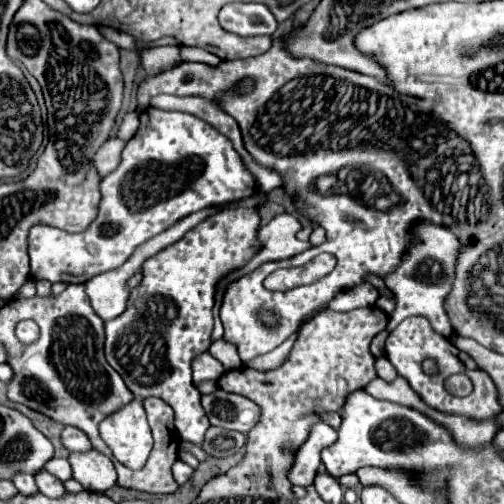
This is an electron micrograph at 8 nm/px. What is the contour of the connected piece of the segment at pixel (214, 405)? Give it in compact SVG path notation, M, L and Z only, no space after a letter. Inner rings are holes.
M216 390L208 396L202 396L202 406L212 426L220 426L226 430L248 432L260 420L260 408L246 400L246 396L230 394L224 390Z

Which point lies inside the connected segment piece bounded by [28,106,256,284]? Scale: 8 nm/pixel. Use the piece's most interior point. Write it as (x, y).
(173, 172)

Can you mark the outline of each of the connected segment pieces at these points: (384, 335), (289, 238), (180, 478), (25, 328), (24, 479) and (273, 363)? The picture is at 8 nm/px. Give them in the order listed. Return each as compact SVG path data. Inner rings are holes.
M384 330L384 332L380 332L376 335L370 345L370 351L374 355L374 357L380 357L383 355L384 344L386 339L388 338L388 330Z
M282 213L275 216L265 227L260 227L258 238L264 244L264 248L244 266L226 275L216 286L214 296L215 305L212 308L214 317L214 332L212 332L212 341L222 338L224 328L219 317L220 307L222 305L223 296L231 283L242 276L260 268L264 262L270 260L282 260L282 258L292 258L296 254L300 254L311 247L310 242L303 242L296 238L297 232L300 230L300 222L294 218L292 214Z
M176 460L176 464L174 464L174 468L172 468L172 472L174 472L174 476L176 476L176 482L182 486L190 476L192 476L192 468L186 464L186 462L182 462L182 460Z
M24 320L20 321L16 326L15 334L18 334L20 338L24 338L24 344L30 344L32 340L36 340L36 336L40 332L38 332L38 324L34 320Z
M20 474L20 476L16 476L16 480L12 480L12 482L14 482L14 486L16 486L22 494L26 494L26 496L38 492L38 486L36 486L34 478L28 476L28 474Z
M294 334L294 336L290 336L290 338L288 338L284 344L280 344L276 350L268 352L268 354L264 354L264 356L256 357L250 362L244 364L244 366L256 368L256 370L264 370L264 372L266 372L266 370L272 370L272 368L278 368L278 366L286 360L288 352L292 350L294 340L296 340L296 334Z

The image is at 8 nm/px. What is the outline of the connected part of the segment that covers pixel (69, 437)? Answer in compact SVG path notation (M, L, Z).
M66 426L62 432L62 444L70 450L70 452L86 452L92 448L88 436L74 426Z

